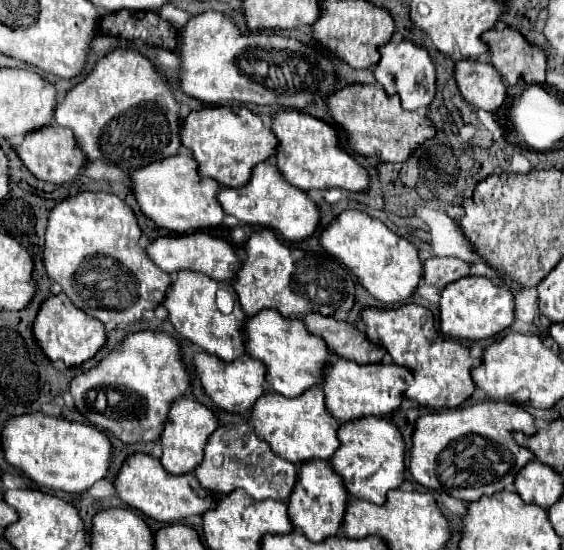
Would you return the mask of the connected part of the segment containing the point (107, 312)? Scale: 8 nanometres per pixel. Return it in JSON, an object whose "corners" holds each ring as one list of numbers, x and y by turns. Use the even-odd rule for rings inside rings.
{"corners":[[83,191,75,197,67,197,57,203,49,213,49,223,45,229,45,249,43,265,51,281,59,283,63,293,71,299,75,307,85,311,89,317,99,319,105,325,129,325,141,319,145,309,155,309,165,299,171,277,163,273,139,247,141,229,135,221,135,213,125,201,109,193]]}

